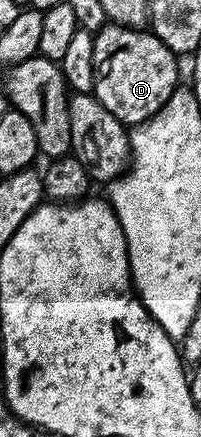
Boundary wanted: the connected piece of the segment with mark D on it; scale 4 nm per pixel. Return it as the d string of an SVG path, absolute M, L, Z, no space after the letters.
M106 23L100 31L93 33L94 91L93 95L116 119L127 126L137 126L151 120L168 102L168 98L179 87L178 64L175 56L160 38L142 28L125 28L123 24Z

